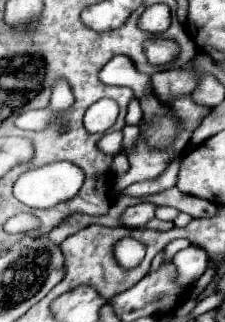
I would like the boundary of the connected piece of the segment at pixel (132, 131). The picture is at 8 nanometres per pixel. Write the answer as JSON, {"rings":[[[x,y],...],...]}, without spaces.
{"rings":[[[124,126],[124,142],[122,142],[122,146],[124,146],[124,152],[126,154],[130,154],[134,148],[132,148],[132,144],[136,144],[136,140],[138,140],[138,134],[140,134],[140,128],[138,126]]]}

